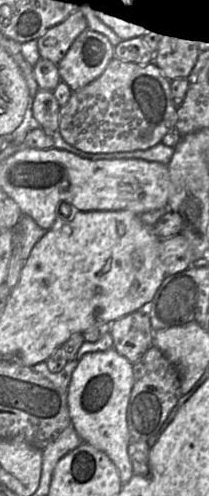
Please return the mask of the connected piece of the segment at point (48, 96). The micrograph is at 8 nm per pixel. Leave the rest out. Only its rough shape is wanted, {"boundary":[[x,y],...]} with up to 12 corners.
{"boundary":[[52,90],[32,99],[34,123],[47,135],[59,129],[61,106]]}

